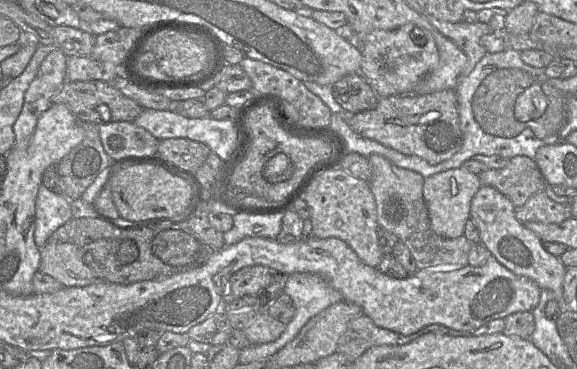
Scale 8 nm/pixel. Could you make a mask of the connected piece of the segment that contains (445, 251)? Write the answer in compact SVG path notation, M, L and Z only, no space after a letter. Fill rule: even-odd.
M378 154L369 157L372 176L368 182L377 206L380 227L395 234L409 248L417 268L461 268L469 264L468 255L473 245L466 236L448 239L438 235L431 226L423 197L425 178L418 172L396 166Z

